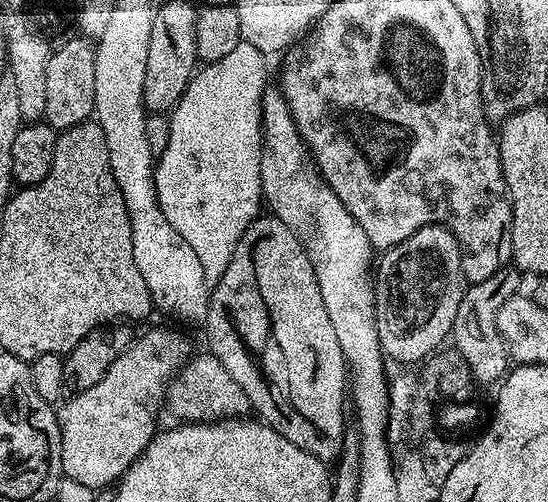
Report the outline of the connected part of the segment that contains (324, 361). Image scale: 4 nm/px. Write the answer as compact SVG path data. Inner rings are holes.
M260 216L253 219L249 228L245 228L241 240L237 240L237 248L233 248L233 256L225 268L222 280L210 291L205 328L207 328L207 342L211 345L208 346L210 353L214 354L217 360L221 360L221 364L225 364L225 372L229 372L229 376L233 376L233 380L237 380L237 384L241 384L241 392L245 392L245 396L250 400L254 413L266 425L274 428L281 436L285 436L285 440L297 444L297 448L317 456L317 460L328 464L334 463L343 453L345 441L345 435L343 435L345 361L341 352L341 344L337 344L337 332L333 332L333 324L329 321L329 312L325 312L325 300L321 300L321 288L317 284L313 264L309 260L306 250L300 244L299 237L288 226L281 224L281 220L277 220L273 216Z

